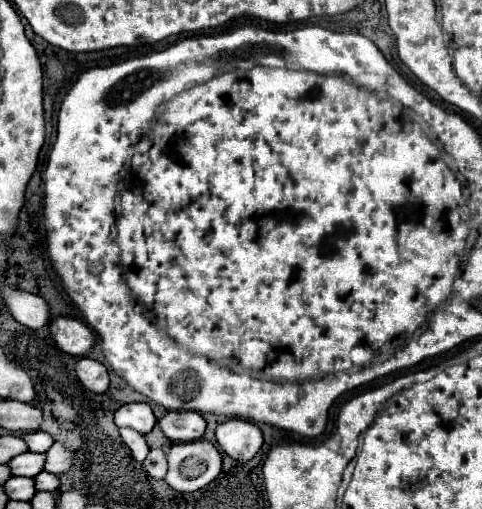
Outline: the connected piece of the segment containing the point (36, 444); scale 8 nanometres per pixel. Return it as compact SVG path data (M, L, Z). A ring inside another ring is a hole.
M42 430L28 432L28 434L24 434L22 438L26 440L26 444L28 444L28 448L30 448L32 452L46 452L46 450L54 444L52 436L48 436L48 432L42 432Z

